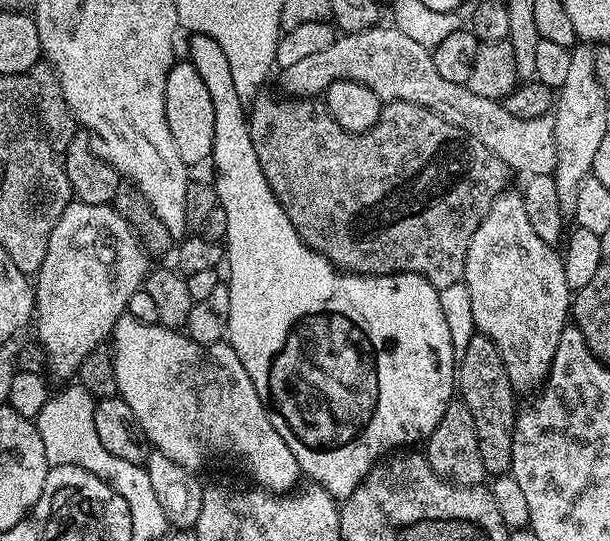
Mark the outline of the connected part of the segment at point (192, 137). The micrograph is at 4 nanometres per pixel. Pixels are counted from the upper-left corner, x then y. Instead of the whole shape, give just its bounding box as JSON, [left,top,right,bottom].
[165,60,215,168]

